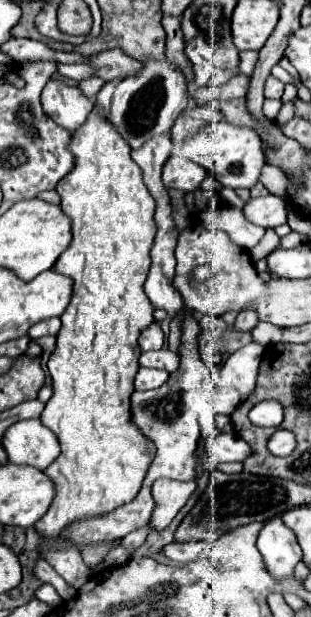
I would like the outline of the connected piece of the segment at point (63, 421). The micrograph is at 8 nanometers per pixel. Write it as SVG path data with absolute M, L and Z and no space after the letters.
M95 105L93 111L89 113L87 121L71 133L71 141L69 141L69 149L75 157L75 169L71 169L71 173L67 173L67 177L63 177L63 181L59 181L59 185L55 187L55 191L61 195L61 209L71 217L73 221L73 241L71 245L65 249L65 253L57 259L55 263L55 271L61 273L61 275L67 275L73 279L73 295L71 295L71 303L67 305L67 309L63 311L61 315L61 329L57 333L57 347L47 363L49 367L49 373L51 373L51 379L53 379L53 397L47 401L45 405L45 411L41 415L41 421L43 425L47 425L49 429L53 429L59 437L59 443L61 443L61 455L45 469L45 473L55 481L57 485L57 497L53 499L53 505L49 507L49 511L33 525L33 529L43 535L43 537L61 537L61 533L71 525L71 523L77 523L81 519L89 519L89 517L99 517L99 515L107 515L111 511L115 511L117 507L121 505L127 505L135 499L135 495L139 493L141 489L141 483L145 479L145 473L155 457L155 443L151 439L147 439L141 429L131 421L131 395L133 395L133 379L135 379L135 373L139 371L139 355L141 355L141 349L139 349L139 333L143 329L147 329L147 325L153 323L153 305L151 301L147 299L145 291L143 291L143 283L147 279L147 271L149 271L149 265L151 265L151 257L149 257L149 251L153 247L153 239L155 239L155 233L157 233L157 225L155 225L155 199L153 195L149 193L149 189L145 187L143 183L143 177L141 177L141 169L139 165L135 165L135 161L131 159L131 147L127 145L127 141L121 137L121 133L111 125L111 121L105 121L105 117L101 115L99 107Z

